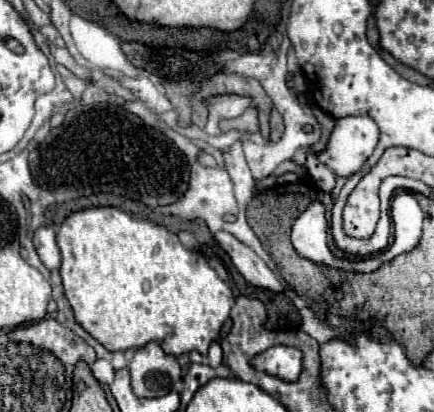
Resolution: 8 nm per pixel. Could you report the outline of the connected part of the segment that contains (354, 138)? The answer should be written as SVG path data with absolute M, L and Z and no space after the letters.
M342 117L330 133L326 149L316 157L334 171L336 177L350 177L362 169L378 145L378 125L368 117Z

